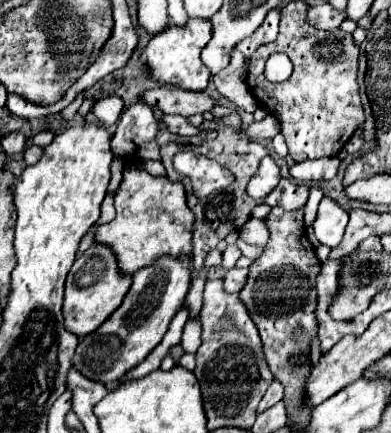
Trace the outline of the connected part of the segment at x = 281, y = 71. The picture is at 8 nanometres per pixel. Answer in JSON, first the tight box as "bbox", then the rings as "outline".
{"bbox":[264,54,292,84],"outline":[[[272,54],[266,62],[264,76],[266,80],[278,84],[278,82],[284,82],[288,80],[292,74],[292,62],[286,54]]]}

